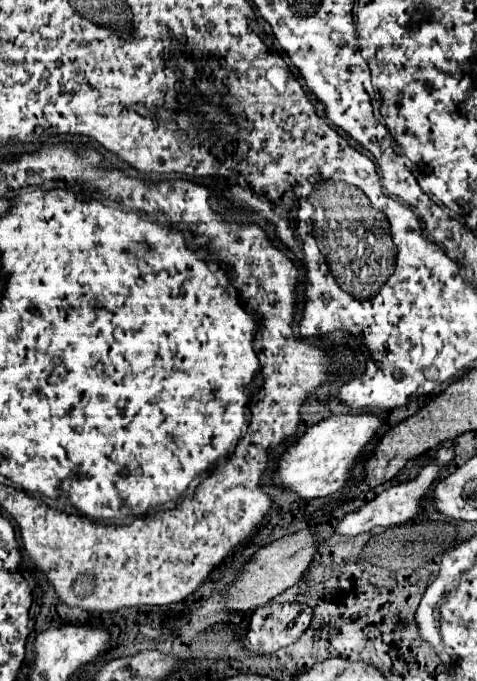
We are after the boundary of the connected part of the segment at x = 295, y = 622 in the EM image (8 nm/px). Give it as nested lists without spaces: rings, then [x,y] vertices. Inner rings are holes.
[[[284,603],[284,605],[264,605],[258,607],[252,615],[250,615],[250,625],[246,635],[242,637],[242,645],[244,649],[256,653],[256,655],[270,655],[276,653],[280,647],[286,647],[294,641],[298,641],[298,637],[308,629],[312,621],[312,609],[308,605],[298,605],[298,603]]]

